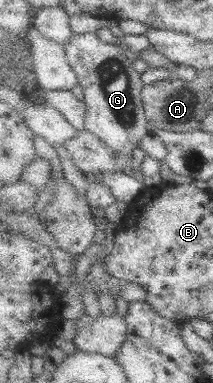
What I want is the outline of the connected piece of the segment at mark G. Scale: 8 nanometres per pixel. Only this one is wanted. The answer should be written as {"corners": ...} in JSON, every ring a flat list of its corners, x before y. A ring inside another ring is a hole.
{"corners":[[95,32,74,33,65,46,65,55,84,93,86,130,99,137,113,153,115,163,125,168,133,160,133,152,139,148,139,142,151,134,147,129,148,119,142,100,146,86,142,74,133,68,133,60,123,53,119,45,100,40]]}

